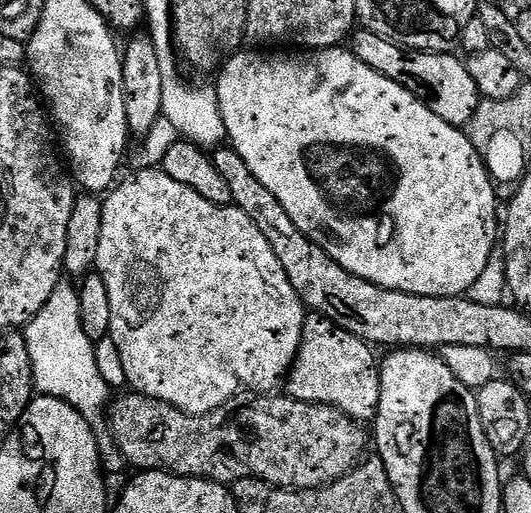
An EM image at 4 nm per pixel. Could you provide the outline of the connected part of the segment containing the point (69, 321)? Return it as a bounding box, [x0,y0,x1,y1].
[23,283,126,474]

